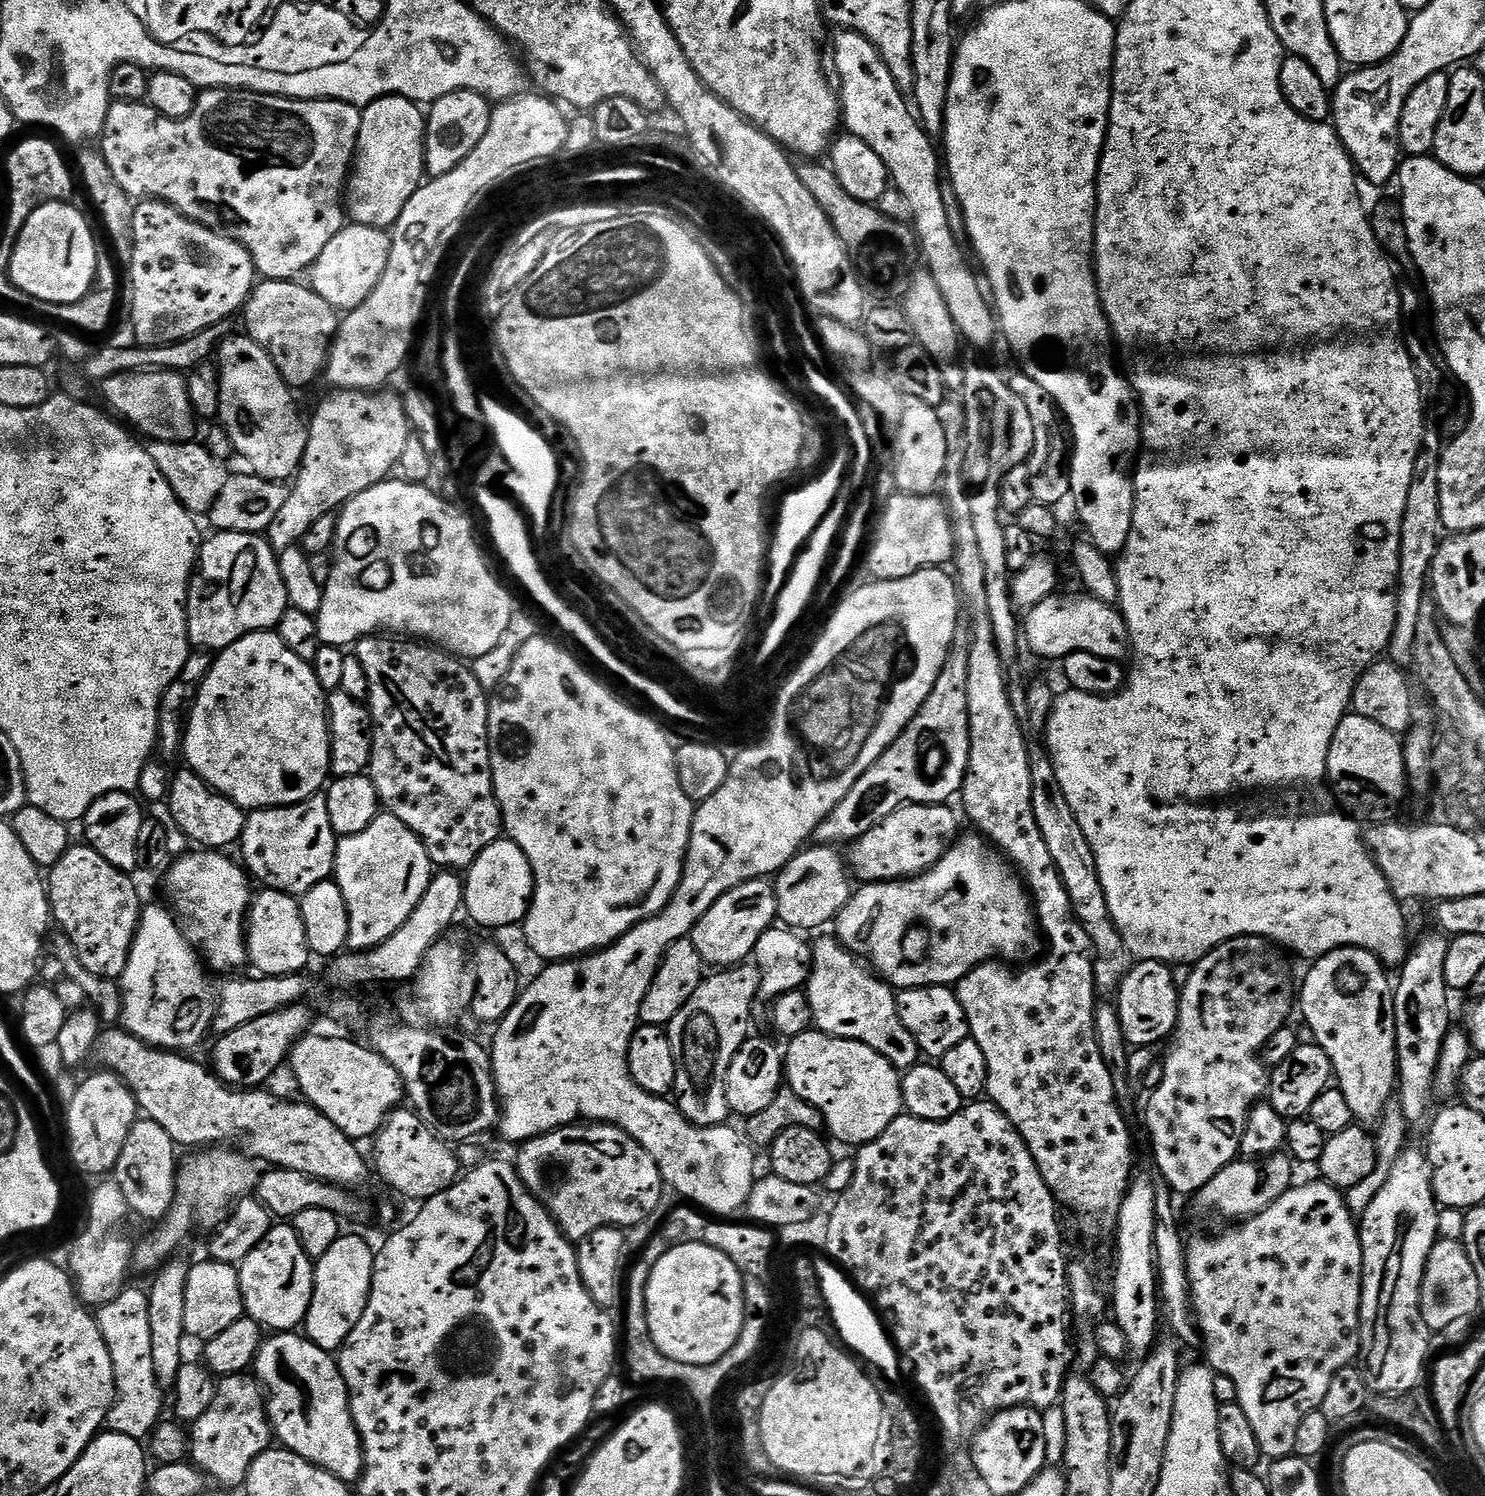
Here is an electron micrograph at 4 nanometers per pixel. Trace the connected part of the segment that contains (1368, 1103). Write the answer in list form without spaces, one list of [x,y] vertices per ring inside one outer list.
[[[1339,948],[1315,957],[1313,964],[1316,965],[1309,970],[1304,985],[1301,983],[1298,988],[1298,1012],[1304,1015],[1312,1031],[1311,1039],[1319,1048],[1326,1050],[1332,1063],[1335,1083],[1340,1092],[1346,1094],[1346,1102],[1350,1105],[1353,1117],[1361,1125],[1375,1125],[1398,1088],[1393,981],[1388,981],[1389,973],[1380,959],[1361,948]]]

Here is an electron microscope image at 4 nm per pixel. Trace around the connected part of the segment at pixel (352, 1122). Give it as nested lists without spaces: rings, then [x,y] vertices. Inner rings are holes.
[[[312,1035],[300,1037],[288,1059],[288,1066],[291,1066],[296,1082],[304,1094],[303,1099],[325,1114],[334,1126],[338,1126],[352,1140],[363,1142],[368,1137],[369,1139],[375,1137],[389,1116],[405,1103],[404,1080],[398,1074],[398,1070],[394,1070],[394,1066],[390,1066],[390,1062],[386,1062],[382,1054],[378,1054],[363,1043],[360,1045],[352,1040]]]

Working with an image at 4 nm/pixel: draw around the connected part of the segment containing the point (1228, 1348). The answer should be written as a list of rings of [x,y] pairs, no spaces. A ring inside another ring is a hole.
[[[1316,1178],[1313,1184],[1299,1184],[1289,1188],[1286,1194],[1282,1194],[1282,1198],[1275,1200],[1266,1210],[1233,1227],[1236,1228],[1233,1232],[1212,1237],[1196,1236],[1186,1244],[1191,1305],[1202,1341],[1203,1359],[1213,1372],[1234,1378],[1234,1386],[1238,1386],[1238,1403],[1242,1410],[1246,1410],[1246,1418],[1250,1418],[1250,1426],[1258,1438],[1261,1457],[1269,1461],[1281,1460],[1284,1456],[1295,1453],[1298,1426],[1302,1426],[1302,1418],[1323,1405],[1326,1390],[1330,1390],[1330,1382],[1334,1382],[1338,1370],[1355,1365],[1360,1354],[1360,1299],[1364,1267],[1360,1230],[1357,1221],[1352,1221],[1354,1212],[1349,1207],[1345,1193],[1339,1188],[1333,1188],[1323,1179]]]

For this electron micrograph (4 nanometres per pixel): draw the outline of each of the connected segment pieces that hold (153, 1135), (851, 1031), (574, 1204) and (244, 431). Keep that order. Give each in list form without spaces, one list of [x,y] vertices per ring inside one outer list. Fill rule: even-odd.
[[[147,1118],[137,1119],[136,1125],[122,1146],[122,1154],[114,1169],[114,1181],[121,1188],[122,1194],[133,1213],[144,1220],[159,1222],[172,1208],[176,1196],[176,1169],[178,1167],[178,1146],[158,1126],[158,1122]]]
[[[835,938],[813,943],[811,951],[812,967],[806,991],[813,1025],[828,1036],[862,1042],[878,1050],[898,1070],[921,1063],[922,1053],[918,1042],[914,1042],[914,1034],[898,1018],[897,993],[871,967],[865,966],[861,957],[849,952]]]
[[[611,1124],[556,1128],[553,1132],[523,1141],[519,1148],[514,1167],[520,1175],[520,1181],[530,1190],[532,1197],[547,1208],[555,1218],[556,1225],[573,1242],[586,1239],[594,1234],[594,1230],[627,1230],[638,1226],[665,1199],[666,1185],[654,1158],[650,1158],[650,1154],[646,1154],[646,1150],[634,1142],[634,1138],[627,1136],[621,1128],[613,1128]]]
[[[229,335],[220,341],[218,349],[218,395],[220,397],[219,423],[228,432],[235,455],[244,456],[251,471],[263,480],[284,482],[284,479],[295,477],[298,466],[304,461],[308,429],[305,417],[300,417],[296,409],[293,389],[278,374],[278,366],[270,358],[270,354],[258,342],[254,342],[248,335]]]

